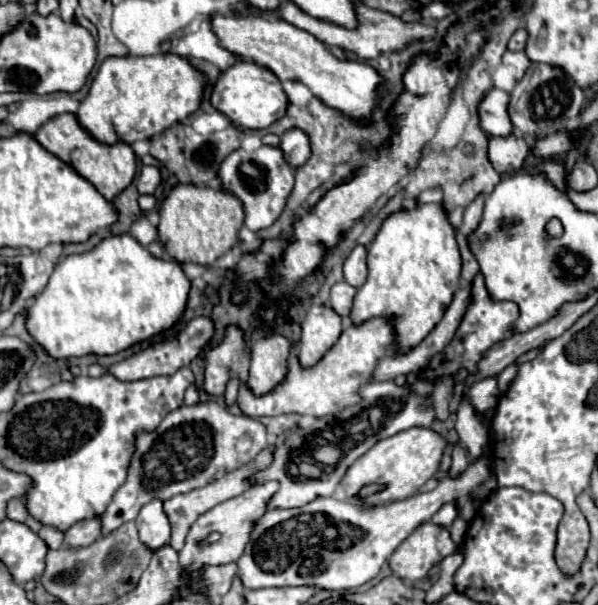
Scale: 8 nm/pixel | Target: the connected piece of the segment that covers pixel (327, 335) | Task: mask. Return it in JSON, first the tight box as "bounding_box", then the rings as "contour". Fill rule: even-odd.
{"bounding_box":[297,305,341,367],"contour":[[[311,305],[301,325],[297,357],[301,367],[315,367],[341,335],[341,317],[325,305]]]}

